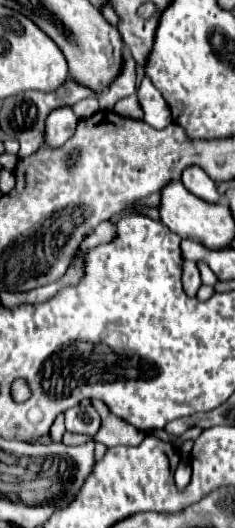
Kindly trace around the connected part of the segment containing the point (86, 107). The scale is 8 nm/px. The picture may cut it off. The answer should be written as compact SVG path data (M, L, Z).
M90 97L90 99L84 99L84 101L78 101L78 105L72 107L76 117L82 119L82 117L90 117L98 111L98 99L96 97Z

